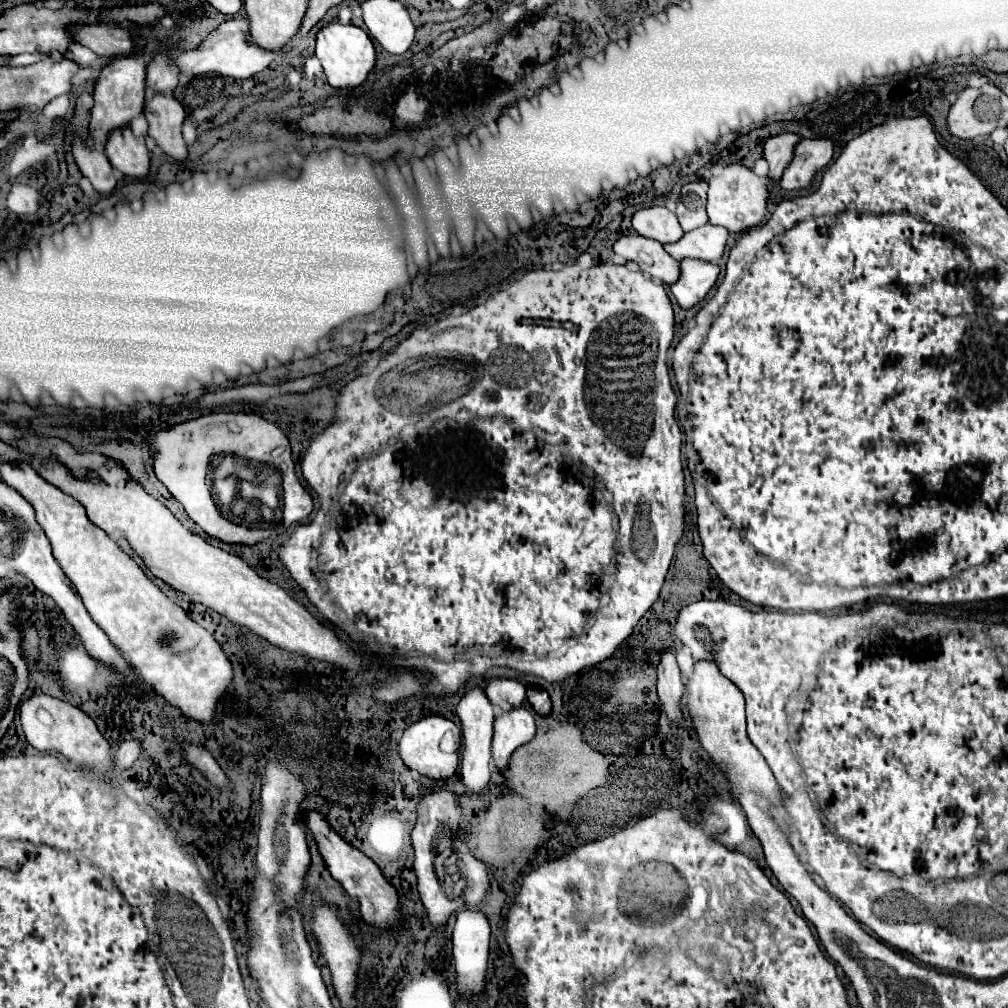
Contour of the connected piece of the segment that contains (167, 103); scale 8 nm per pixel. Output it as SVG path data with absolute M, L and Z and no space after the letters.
M151 94L145 102L145 118L149 122L149 136L157 146L173 160L187 160L187 144L181 136L187 114L181 104L165 94Z

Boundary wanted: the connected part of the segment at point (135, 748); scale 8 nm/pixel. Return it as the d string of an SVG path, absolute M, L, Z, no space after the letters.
M129 738L129 740L123 740L113 762L115 762L115 768L129 768L137 758L139 758L141 750L139 750L139 740L135 738Z

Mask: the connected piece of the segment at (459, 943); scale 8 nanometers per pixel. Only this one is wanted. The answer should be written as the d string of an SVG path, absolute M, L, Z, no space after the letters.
M459 910L455 928L453 928L453 960L455 960L455 972L459 990L469 998L483 992L485 986L485 968L489 958L489 922L487 916L479 910Z

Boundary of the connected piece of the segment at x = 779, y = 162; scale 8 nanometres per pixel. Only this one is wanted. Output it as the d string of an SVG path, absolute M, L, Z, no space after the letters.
M785 132L779 136L773 136L765 142L765 160L769 162L769 176L781 178L787 164L793 160L793 148L801 142L799 134Z

